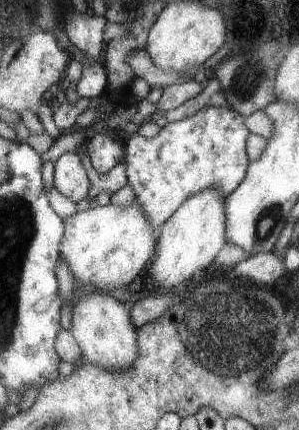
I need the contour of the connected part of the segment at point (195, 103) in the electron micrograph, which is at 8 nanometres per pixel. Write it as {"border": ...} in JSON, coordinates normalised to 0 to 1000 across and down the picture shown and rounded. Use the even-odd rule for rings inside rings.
{"border":[[[722,181],[696,193],[696,202],[662,226],[642,228],[595,253],[552,263],[562,284],[592,284],[656,267],[666,256],[696,247],[756,247],[779,251],[753,223],[739,188]]]}

